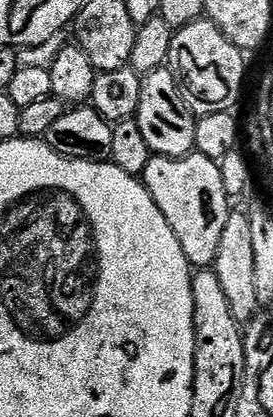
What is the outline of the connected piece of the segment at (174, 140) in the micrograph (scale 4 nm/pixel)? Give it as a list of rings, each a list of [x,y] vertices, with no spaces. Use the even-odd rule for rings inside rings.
[[[162,67],[144,74],[141,78],[141,94],[136,121],[143,139],[147,139],[150,154],[159,157],[185,157],[194,152],[195,123],[197,117],[181,93],[181,82],[172,68]]]

